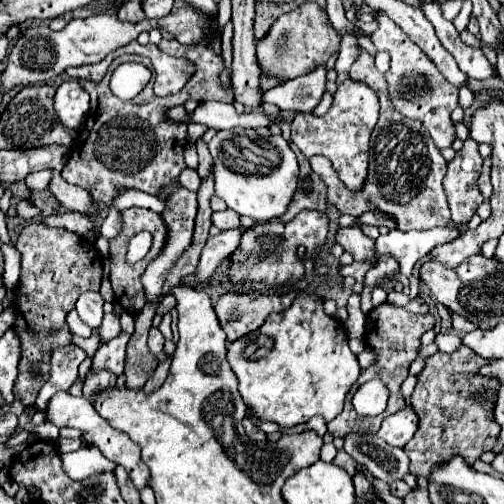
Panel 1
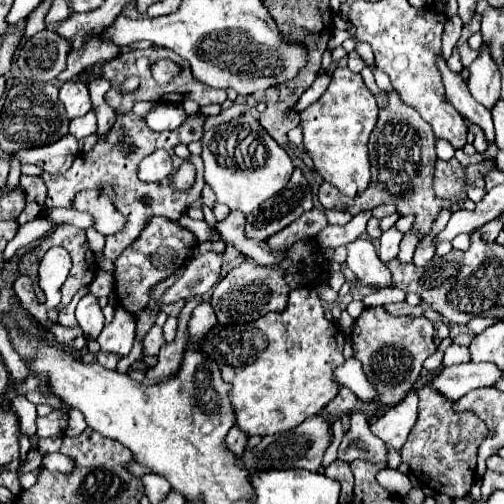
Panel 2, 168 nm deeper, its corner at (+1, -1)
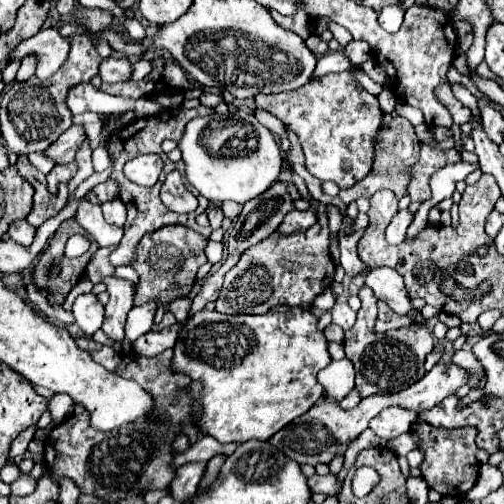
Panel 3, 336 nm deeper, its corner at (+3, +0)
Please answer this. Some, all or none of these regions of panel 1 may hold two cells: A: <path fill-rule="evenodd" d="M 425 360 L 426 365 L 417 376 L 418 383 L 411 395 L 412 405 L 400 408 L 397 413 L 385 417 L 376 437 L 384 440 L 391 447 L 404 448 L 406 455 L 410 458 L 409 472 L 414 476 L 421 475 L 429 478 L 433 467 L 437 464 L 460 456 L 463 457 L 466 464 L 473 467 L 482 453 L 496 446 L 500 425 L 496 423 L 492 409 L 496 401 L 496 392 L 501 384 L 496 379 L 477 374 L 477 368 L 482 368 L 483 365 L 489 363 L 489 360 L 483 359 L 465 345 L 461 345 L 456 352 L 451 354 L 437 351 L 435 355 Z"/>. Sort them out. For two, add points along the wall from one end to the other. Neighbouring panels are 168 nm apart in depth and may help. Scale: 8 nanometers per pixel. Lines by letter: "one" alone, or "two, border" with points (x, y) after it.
A: two, border (411, 406), (417, 417), (418, 424), (411, 439), (402, 447)

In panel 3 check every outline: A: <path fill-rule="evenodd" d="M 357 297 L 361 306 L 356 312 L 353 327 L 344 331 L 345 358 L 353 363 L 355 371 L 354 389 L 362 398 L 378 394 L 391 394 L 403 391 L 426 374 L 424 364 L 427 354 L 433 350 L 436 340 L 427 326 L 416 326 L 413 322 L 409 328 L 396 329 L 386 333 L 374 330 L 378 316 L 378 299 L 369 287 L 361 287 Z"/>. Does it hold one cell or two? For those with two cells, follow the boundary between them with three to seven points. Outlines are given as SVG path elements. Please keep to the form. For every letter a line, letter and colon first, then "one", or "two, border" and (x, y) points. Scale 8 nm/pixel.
A: one

